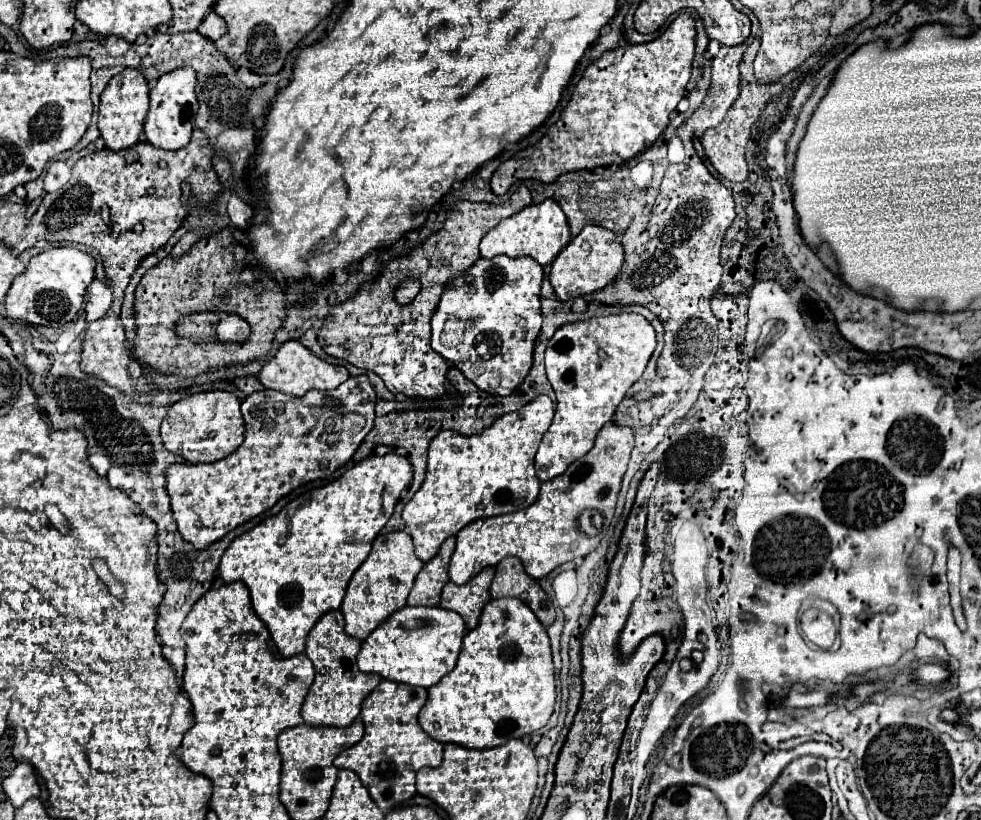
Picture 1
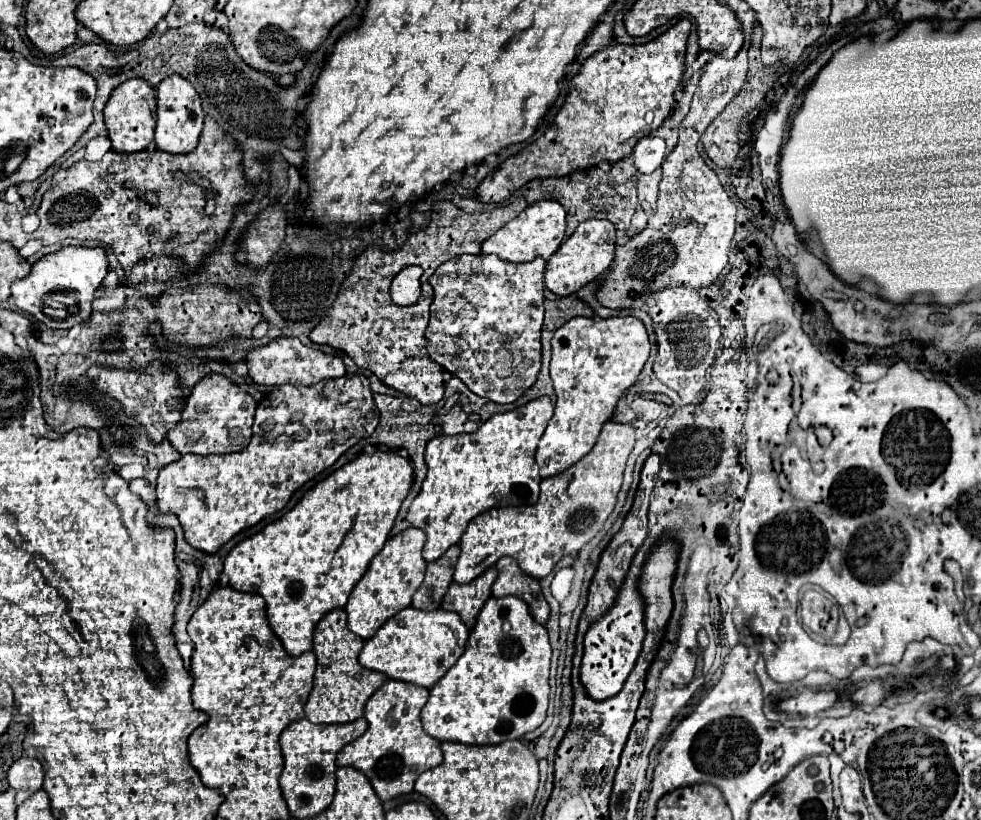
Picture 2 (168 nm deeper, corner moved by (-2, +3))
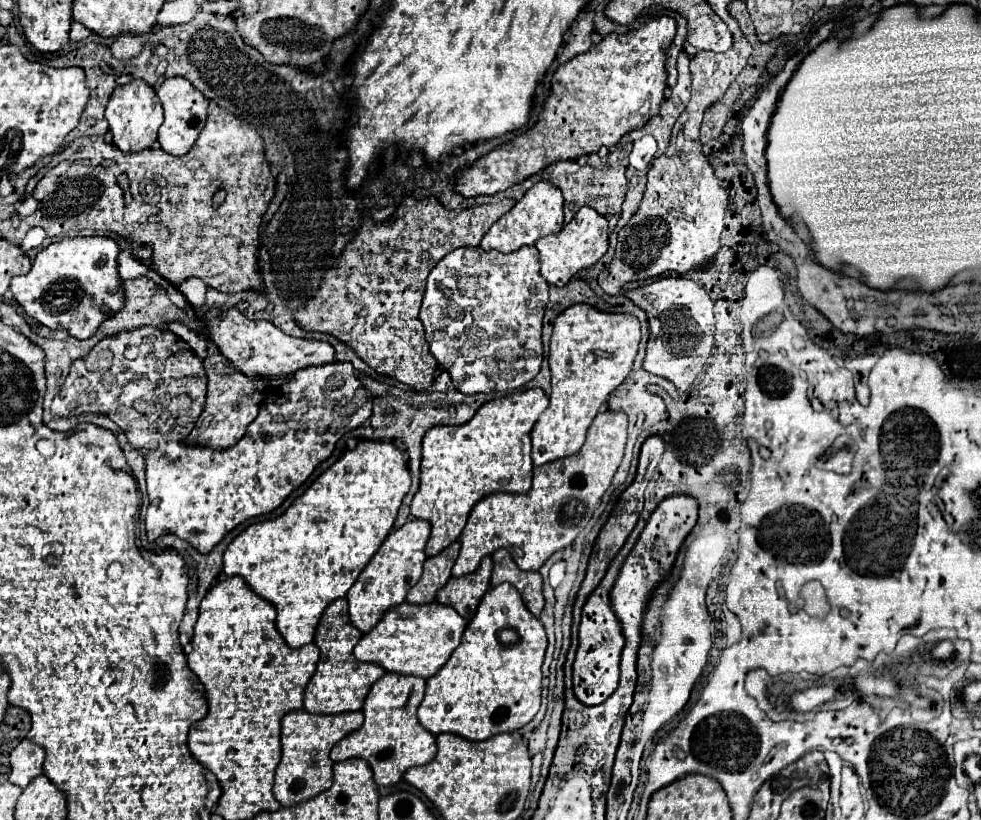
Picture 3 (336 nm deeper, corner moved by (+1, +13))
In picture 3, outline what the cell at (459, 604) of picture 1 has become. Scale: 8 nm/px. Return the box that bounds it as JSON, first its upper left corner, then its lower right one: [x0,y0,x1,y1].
[437,557,493,621]

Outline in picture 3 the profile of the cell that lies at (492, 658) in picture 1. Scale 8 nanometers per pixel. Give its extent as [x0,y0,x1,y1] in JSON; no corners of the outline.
[419,583,547,741]

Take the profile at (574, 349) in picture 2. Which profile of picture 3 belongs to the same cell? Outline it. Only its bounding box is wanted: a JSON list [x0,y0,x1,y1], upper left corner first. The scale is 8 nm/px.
[531,305,641,465]

